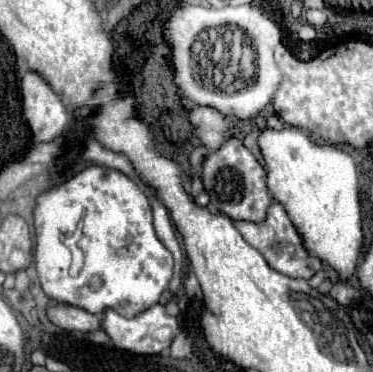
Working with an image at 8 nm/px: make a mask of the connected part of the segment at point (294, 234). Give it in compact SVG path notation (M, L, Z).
M272 202L268 206L268 214L266 214L266 218L262 222L234 220L234 226L244 236L244 240L264 256L264 260L268 262L268 266L272 270L280 272L280 274L286 274L290 278L310 280L322 268L322 260L318 256L310 256L306 252L304 242L302 242L302 236L294 228L292 220L288 218L288 214L286 214L286 210L284 210L284 206L280 202Z

